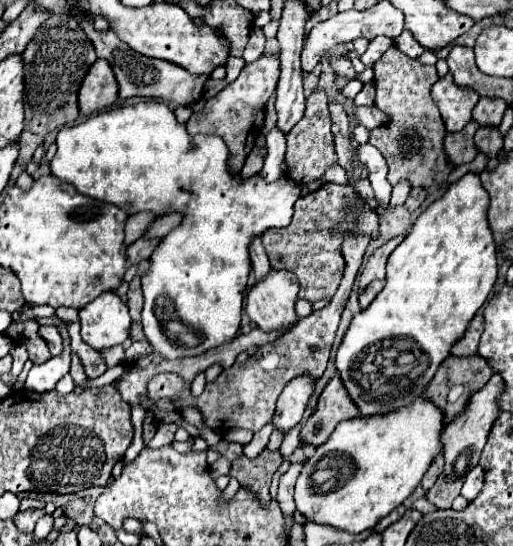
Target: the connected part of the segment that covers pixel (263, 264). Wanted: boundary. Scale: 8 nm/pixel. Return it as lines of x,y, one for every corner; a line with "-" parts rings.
255,238
253,240
253,246
251,246
251,262
253,262
253,272
255,272
255,280
263,280
267,276
267,272
271,270
269,266
269,258
263,250
263,244
261,244
261,238

